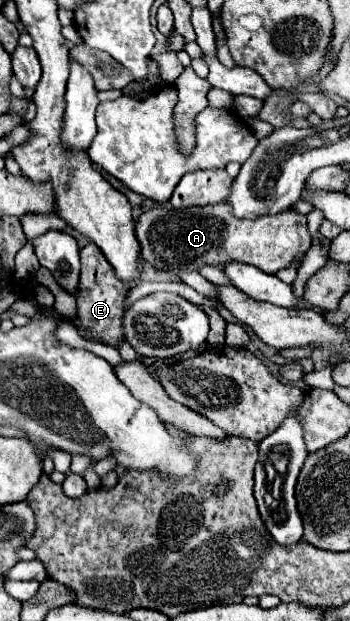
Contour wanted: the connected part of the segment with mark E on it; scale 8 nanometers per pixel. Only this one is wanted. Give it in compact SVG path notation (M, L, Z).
M93 242L81 248L79 256L81 256L81 274L79 274L79 292L77 292L77 316L67 318L67 322L71 322L79 330L79 334L85 336L87 340L119 348L123 342L121 318L129 288L115 276L113 266L107 262L103 252Z

